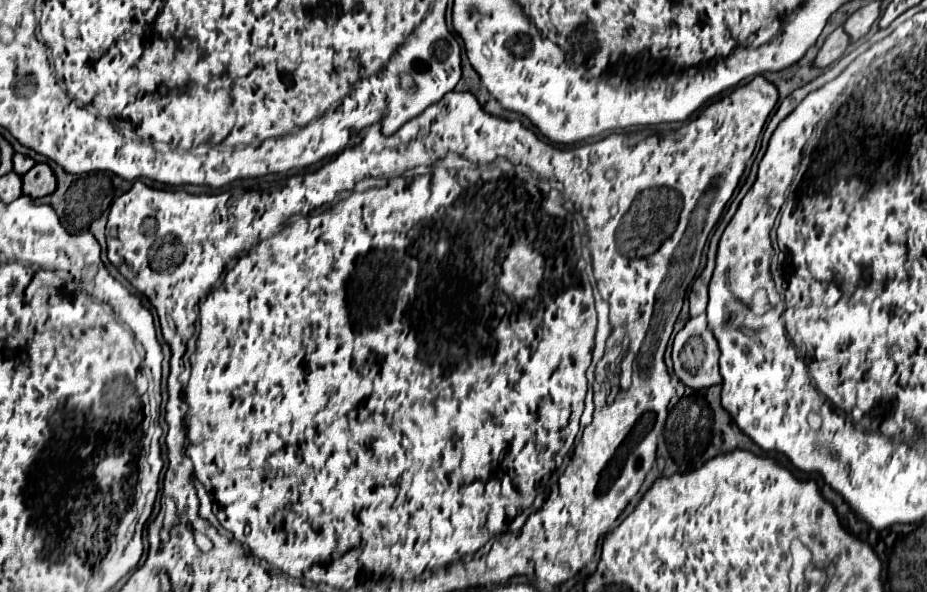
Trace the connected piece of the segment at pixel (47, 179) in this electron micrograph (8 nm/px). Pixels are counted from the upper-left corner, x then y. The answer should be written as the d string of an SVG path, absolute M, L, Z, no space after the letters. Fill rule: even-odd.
M35 164L25 176L23 176L23 194L31 198L41 198L57 188L57 178L49 164Z

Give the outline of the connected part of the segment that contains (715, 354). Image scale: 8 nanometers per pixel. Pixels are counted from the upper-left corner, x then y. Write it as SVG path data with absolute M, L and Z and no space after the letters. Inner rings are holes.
M701 314L697 318L689 318L689 322L677 332L673 342L673 366L679 380L691 388L709 388L713 384L721 384L719 374L719 348L713 338L713 332L707 326L707 316Z

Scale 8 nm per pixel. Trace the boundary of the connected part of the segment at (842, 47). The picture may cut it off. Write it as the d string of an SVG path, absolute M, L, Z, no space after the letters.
M839 26L839 28L837 28L835 32L831 32L829 38L825 40L823 48L819 50L819 54L817 54L817 58L815 58L815 66L825 68L825 66L837 62L837 60L845 54L845 50L847 50L849 44L851 44L849 34L843 30L843 26Z

